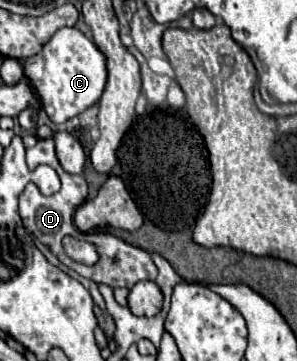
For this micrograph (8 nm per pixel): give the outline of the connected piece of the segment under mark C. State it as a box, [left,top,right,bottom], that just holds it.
[19,27,107,123]

